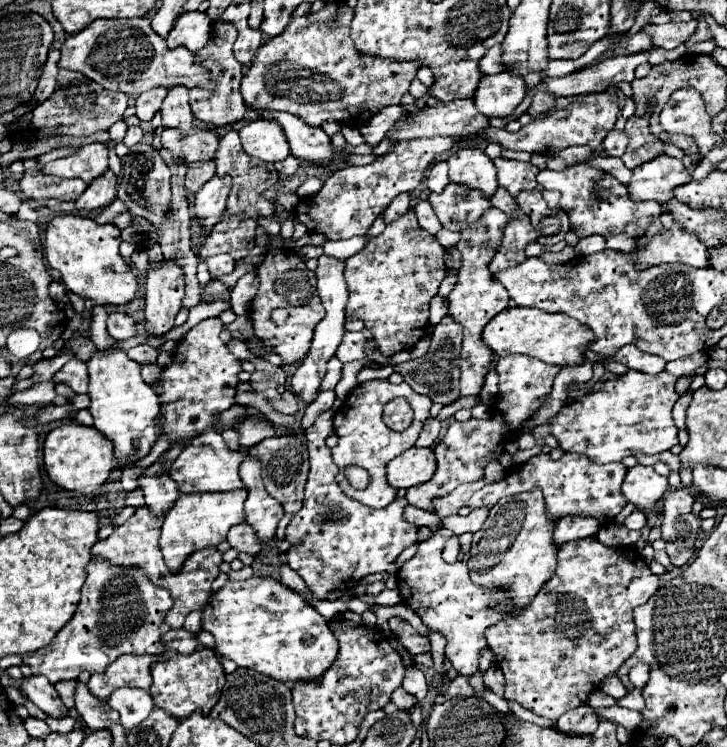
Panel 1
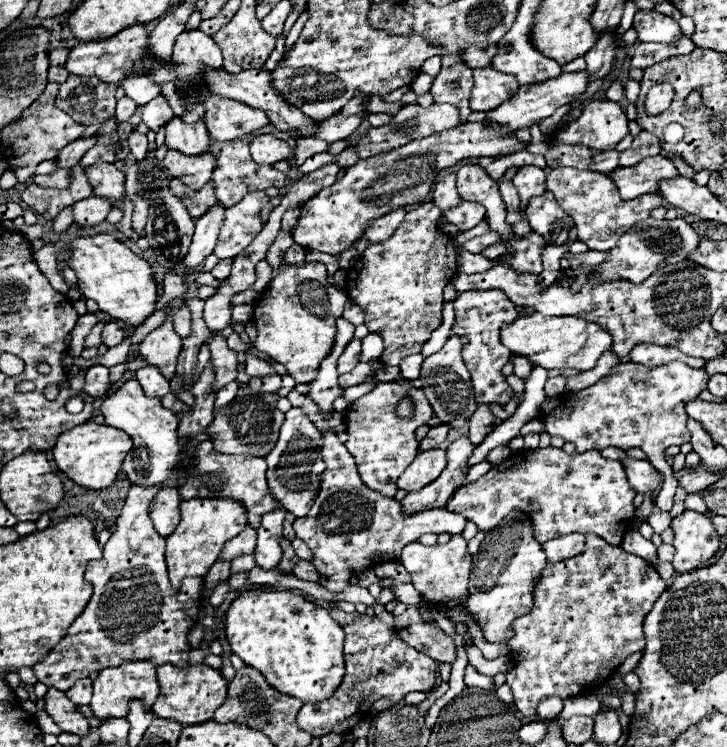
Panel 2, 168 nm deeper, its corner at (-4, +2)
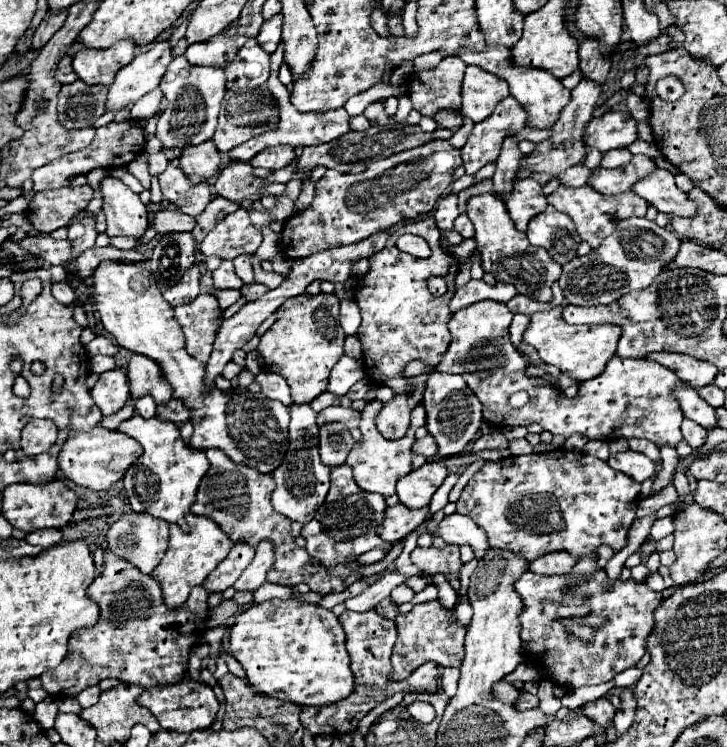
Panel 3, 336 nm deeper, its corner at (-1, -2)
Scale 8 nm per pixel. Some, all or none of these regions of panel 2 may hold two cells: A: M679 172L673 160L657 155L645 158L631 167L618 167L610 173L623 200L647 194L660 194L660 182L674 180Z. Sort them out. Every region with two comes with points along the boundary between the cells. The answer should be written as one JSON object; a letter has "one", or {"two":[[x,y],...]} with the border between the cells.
{"A":"one"}

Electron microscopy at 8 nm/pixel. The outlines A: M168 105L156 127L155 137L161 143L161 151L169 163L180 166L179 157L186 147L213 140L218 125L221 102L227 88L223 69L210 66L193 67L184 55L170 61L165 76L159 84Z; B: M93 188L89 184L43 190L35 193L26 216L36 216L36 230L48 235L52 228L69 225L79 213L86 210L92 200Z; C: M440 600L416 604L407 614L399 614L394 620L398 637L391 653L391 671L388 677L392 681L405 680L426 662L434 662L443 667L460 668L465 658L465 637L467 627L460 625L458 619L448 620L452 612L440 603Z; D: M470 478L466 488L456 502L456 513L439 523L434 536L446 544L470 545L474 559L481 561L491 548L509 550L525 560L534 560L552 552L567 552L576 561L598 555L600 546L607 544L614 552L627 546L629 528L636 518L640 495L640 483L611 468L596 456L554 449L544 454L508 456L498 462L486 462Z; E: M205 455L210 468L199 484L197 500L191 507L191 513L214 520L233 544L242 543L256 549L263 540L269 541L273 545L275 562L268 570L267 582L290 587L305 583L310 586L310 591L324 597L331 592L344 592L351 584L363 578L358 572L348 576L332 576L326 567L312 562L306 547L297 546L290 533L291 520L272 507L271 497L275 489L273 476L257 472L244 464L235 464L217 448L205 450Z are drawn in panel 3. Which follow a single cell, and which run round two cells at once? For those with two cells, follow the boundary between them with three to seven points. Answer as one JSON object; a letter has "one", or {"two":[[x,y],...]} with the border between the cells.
{"A":"one","B":"one","C":"one","D":{"two":[[456,513],[471,517],[485,531],[491,547]]},"E":"one"}

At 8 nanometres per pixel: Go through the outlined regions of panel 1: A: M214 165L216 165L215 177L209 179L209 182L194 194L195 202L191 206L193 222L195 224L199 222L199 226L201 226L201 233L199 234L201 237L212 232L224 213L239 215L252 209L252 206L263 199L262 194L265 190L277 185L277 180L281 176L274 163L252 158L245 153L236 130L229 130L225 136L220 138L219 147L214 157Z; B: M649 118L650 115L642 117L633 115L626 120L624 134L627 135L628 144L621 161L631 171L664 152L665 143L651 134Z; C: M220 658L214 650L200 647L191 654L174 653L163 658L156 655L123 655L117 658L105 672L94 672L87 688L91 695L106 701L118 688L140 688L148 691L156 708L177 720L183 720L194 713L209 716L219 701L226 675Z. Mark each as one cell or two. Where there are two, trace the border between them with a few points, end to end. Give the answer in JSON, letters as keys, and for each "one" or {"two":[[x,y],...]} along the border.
{"A":{"two":[[216,176],[228,176],[231,179],[225,203],[226,212]]},"B":"one","C":{"two":[[157,657],[149,667],[151,684],[148,687],[148,691]]}}

